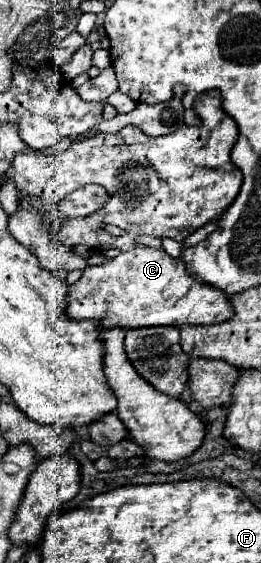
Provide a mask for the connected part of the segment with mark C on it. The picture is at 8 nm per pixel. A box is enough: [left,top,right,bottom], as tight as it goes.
[69,246,235,328]

